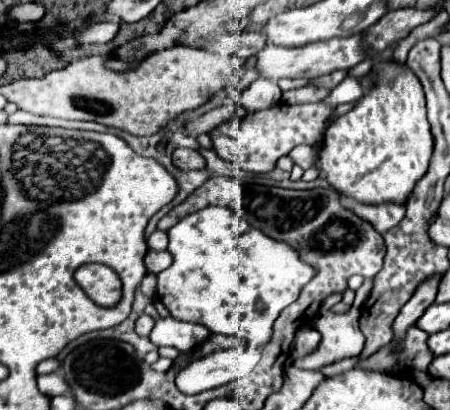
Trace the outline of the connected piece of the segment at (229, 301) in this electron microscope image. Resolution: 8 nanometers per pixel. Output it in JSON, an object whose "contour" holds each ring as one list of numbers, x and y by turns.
{"contour":[[208,206,198,210,172,226,168,230,168,238,168,252,172,254,174,262,168,270,158,274,158,296,176,320,202,324,212,334,230,334,246,338,252,344,268,342,278,314,296,302,300,290,316,276,316,268,304,262,296,248,292,248,288,242,266,236,230,208]]}

